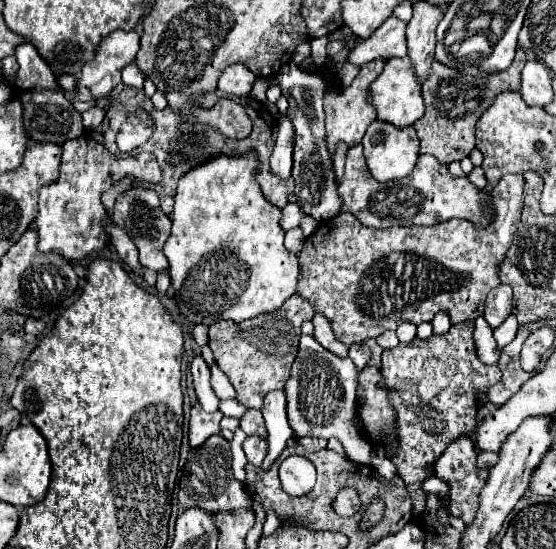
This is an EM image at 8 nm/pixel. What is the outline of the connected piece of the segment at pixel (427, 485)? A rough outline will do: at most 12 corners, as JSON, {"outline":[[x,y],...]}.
{"outline":[[428,477],[420,483],[422,491],[442,497],[450,489],[442,479]]}

